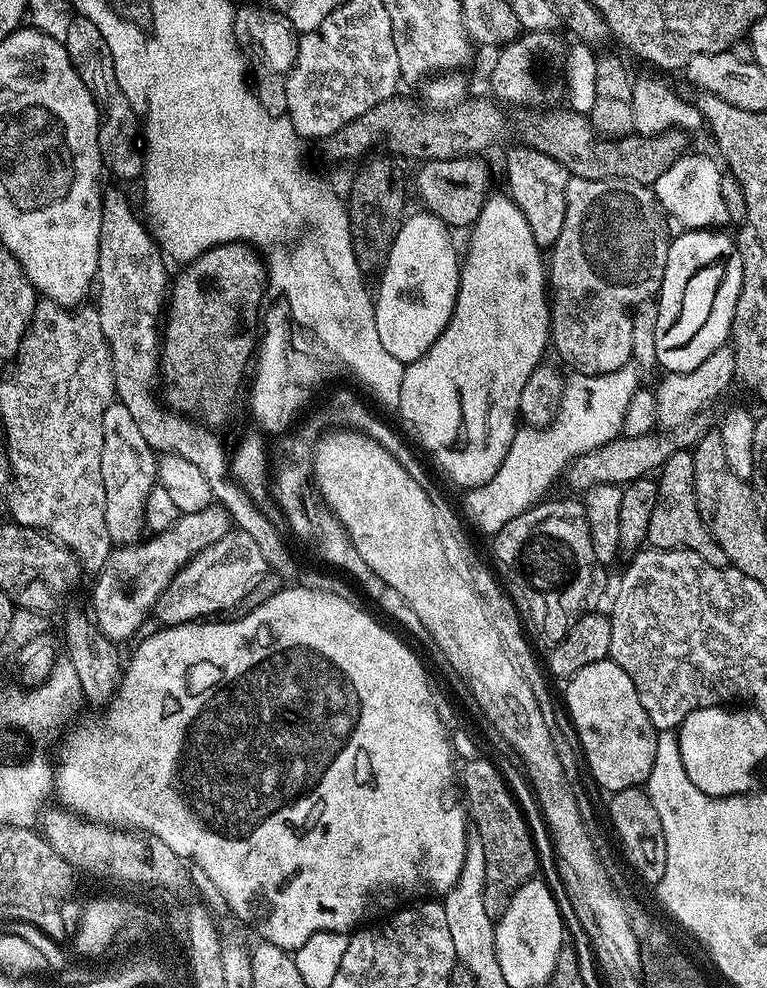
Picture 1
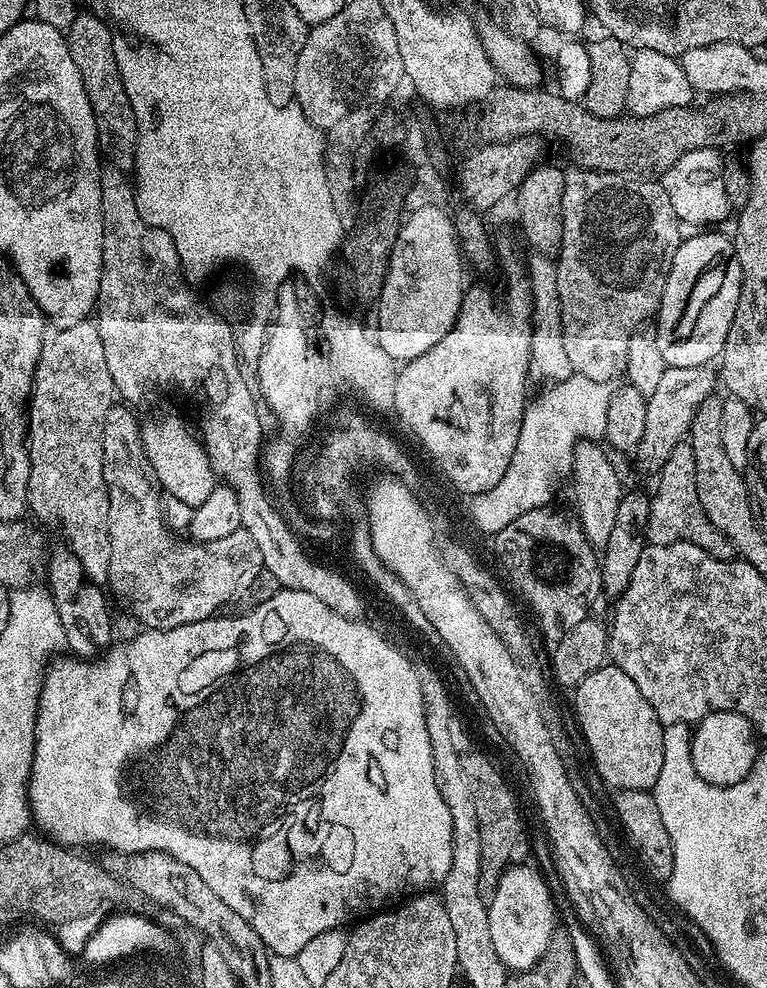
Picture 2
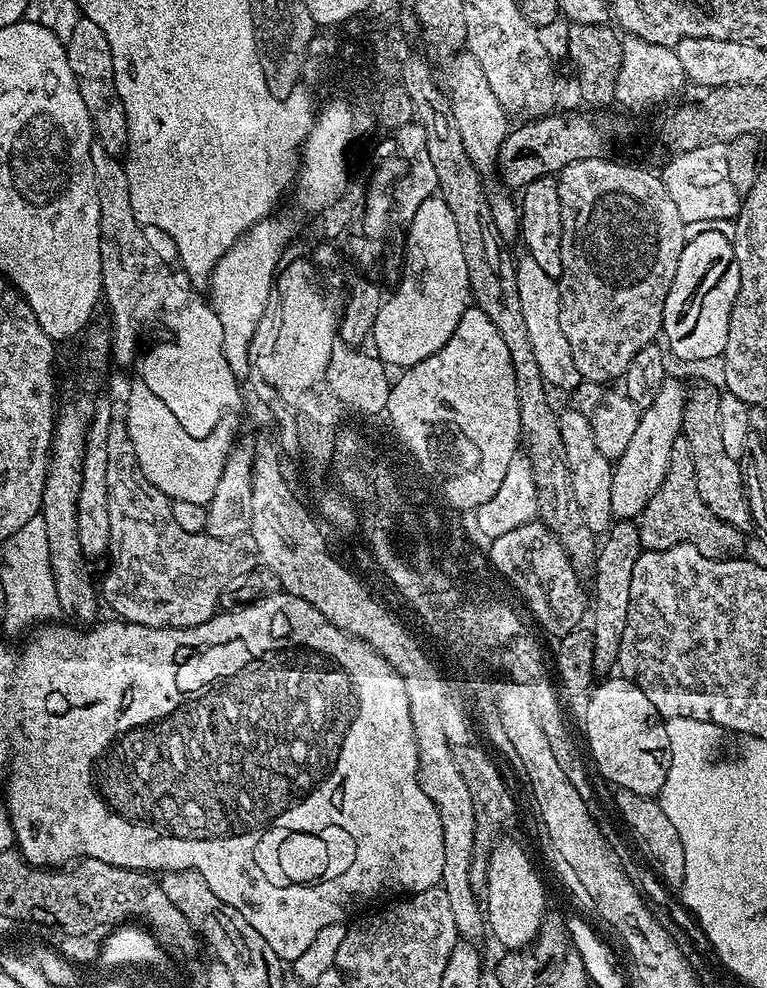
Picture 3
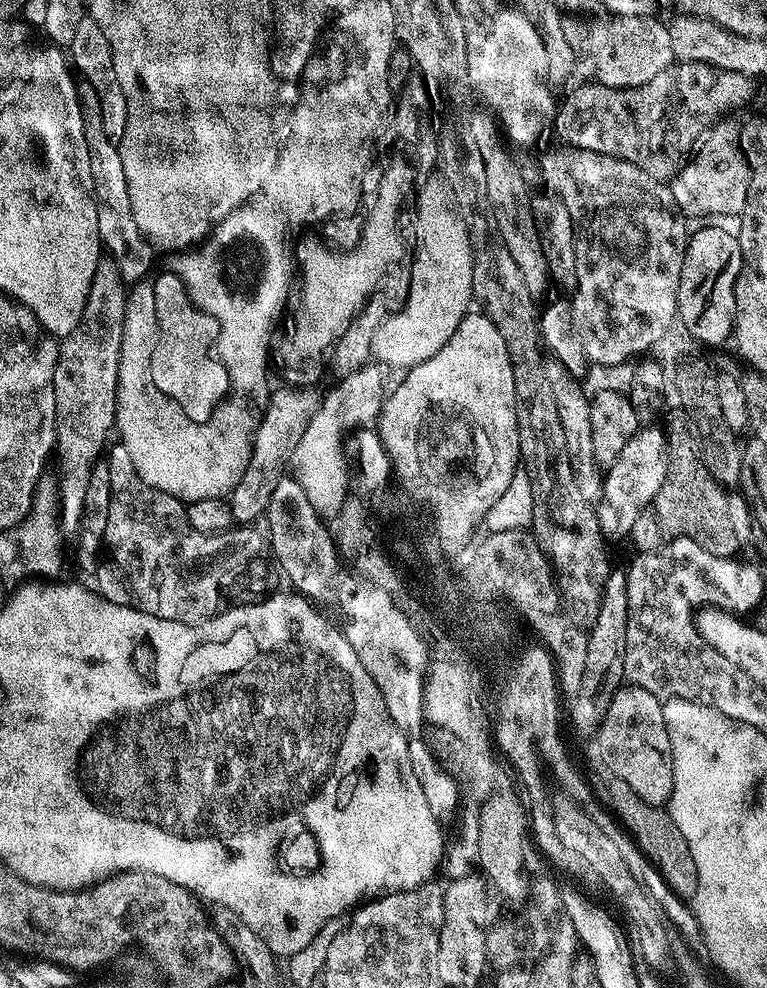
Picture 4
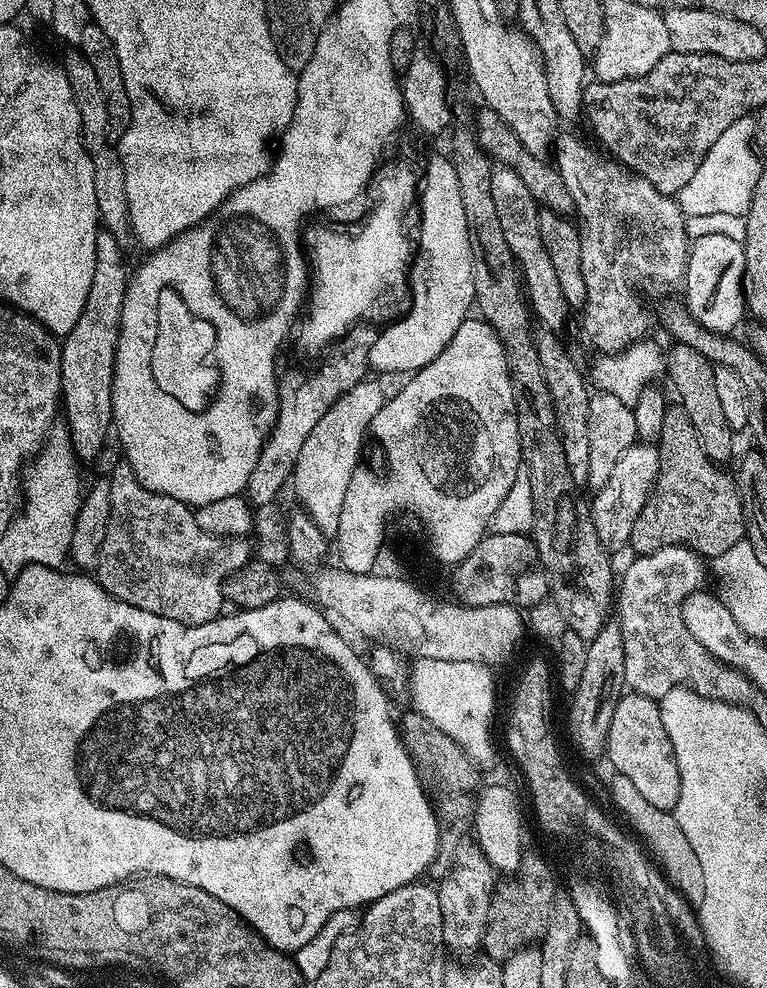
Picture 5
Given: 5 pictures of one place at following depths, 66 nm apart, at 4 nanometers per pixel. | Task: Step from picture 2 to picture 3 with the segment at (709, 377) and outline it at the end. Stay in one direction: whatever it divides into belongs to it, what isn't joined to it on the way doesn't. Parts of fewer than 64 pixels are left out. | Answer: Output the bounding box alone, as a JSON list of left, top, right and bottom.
[610,378,687,520]

